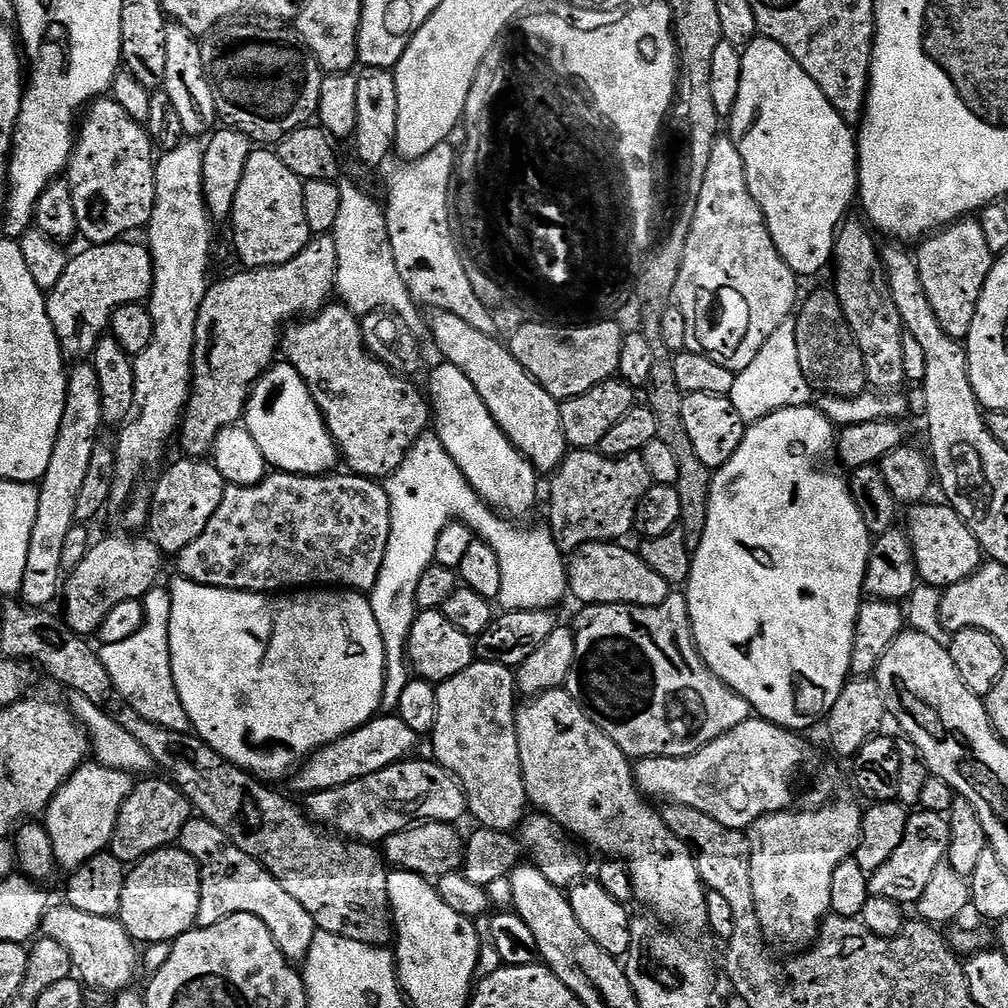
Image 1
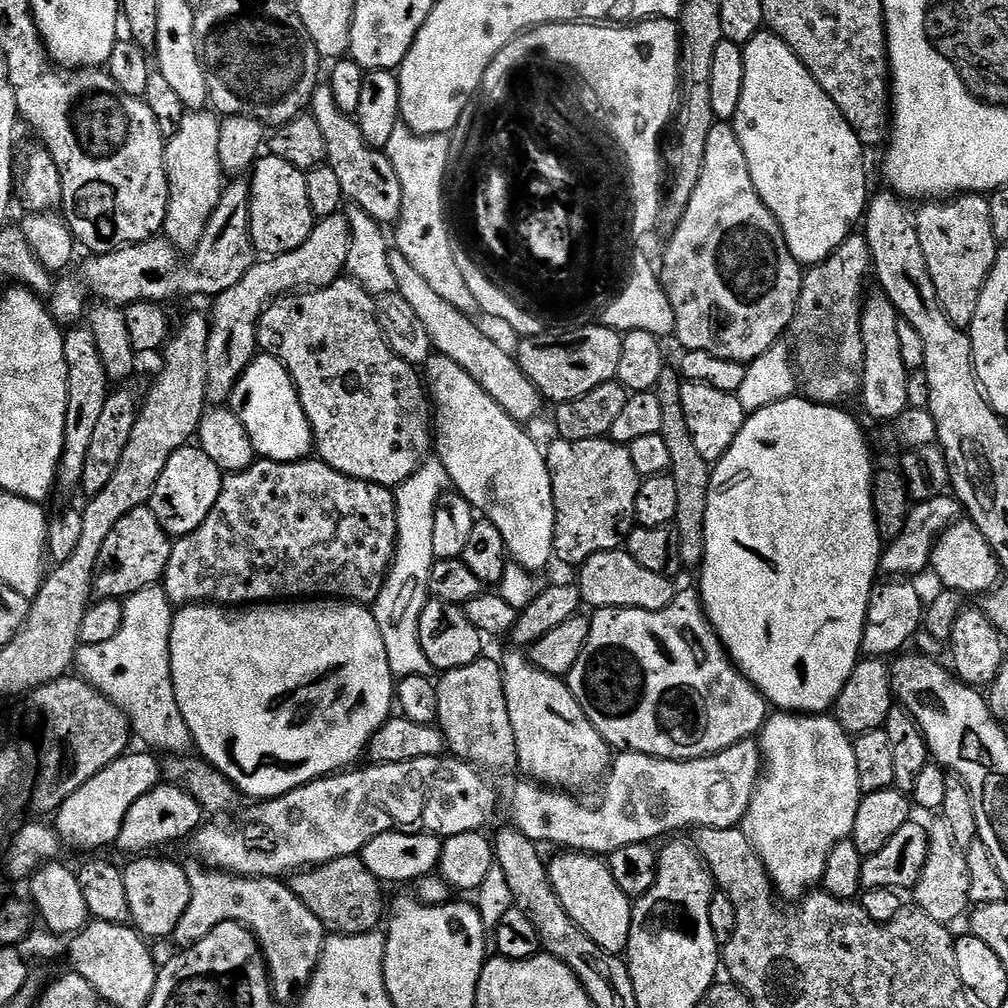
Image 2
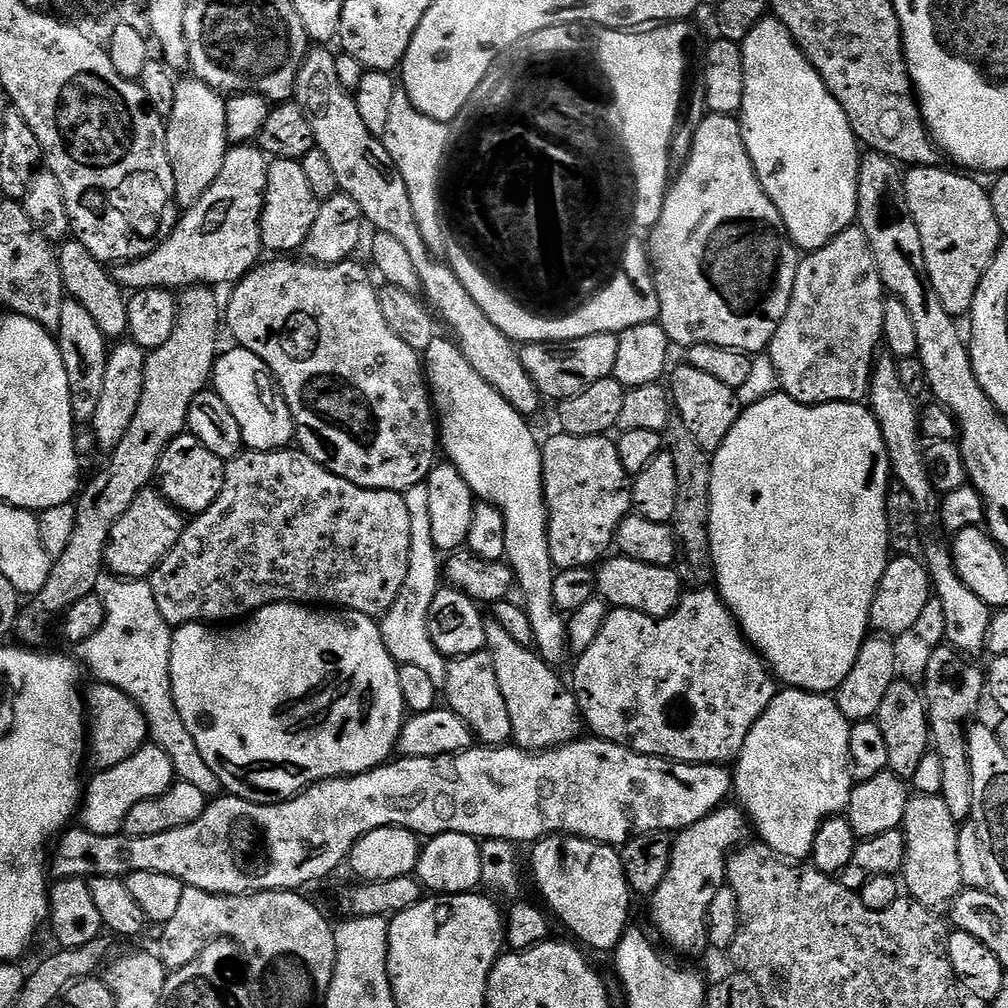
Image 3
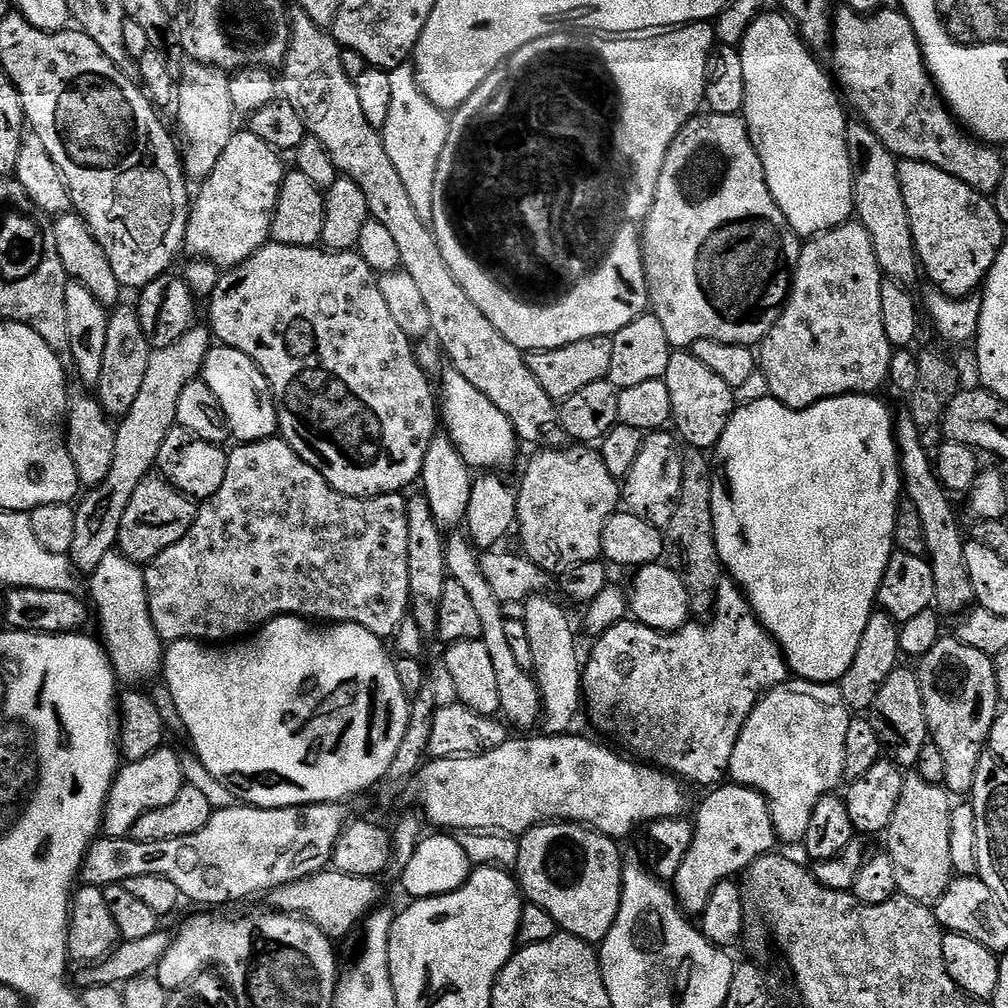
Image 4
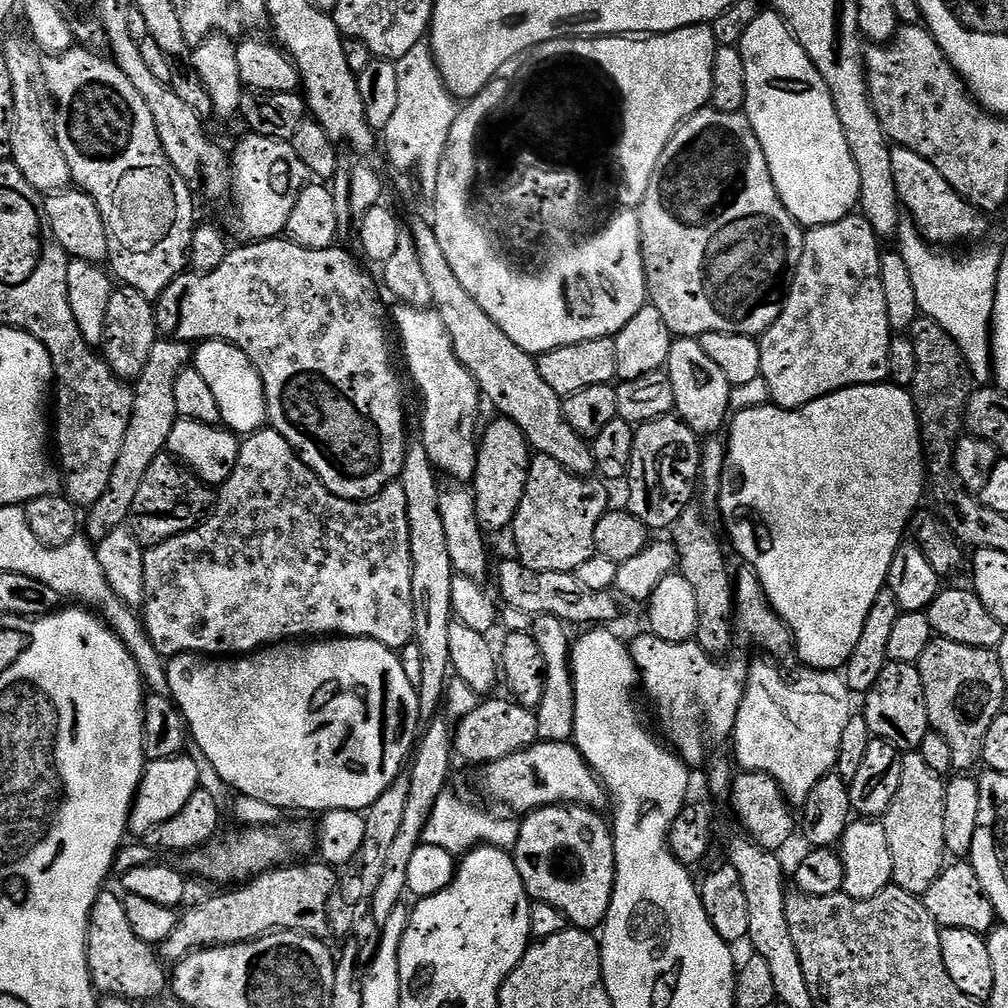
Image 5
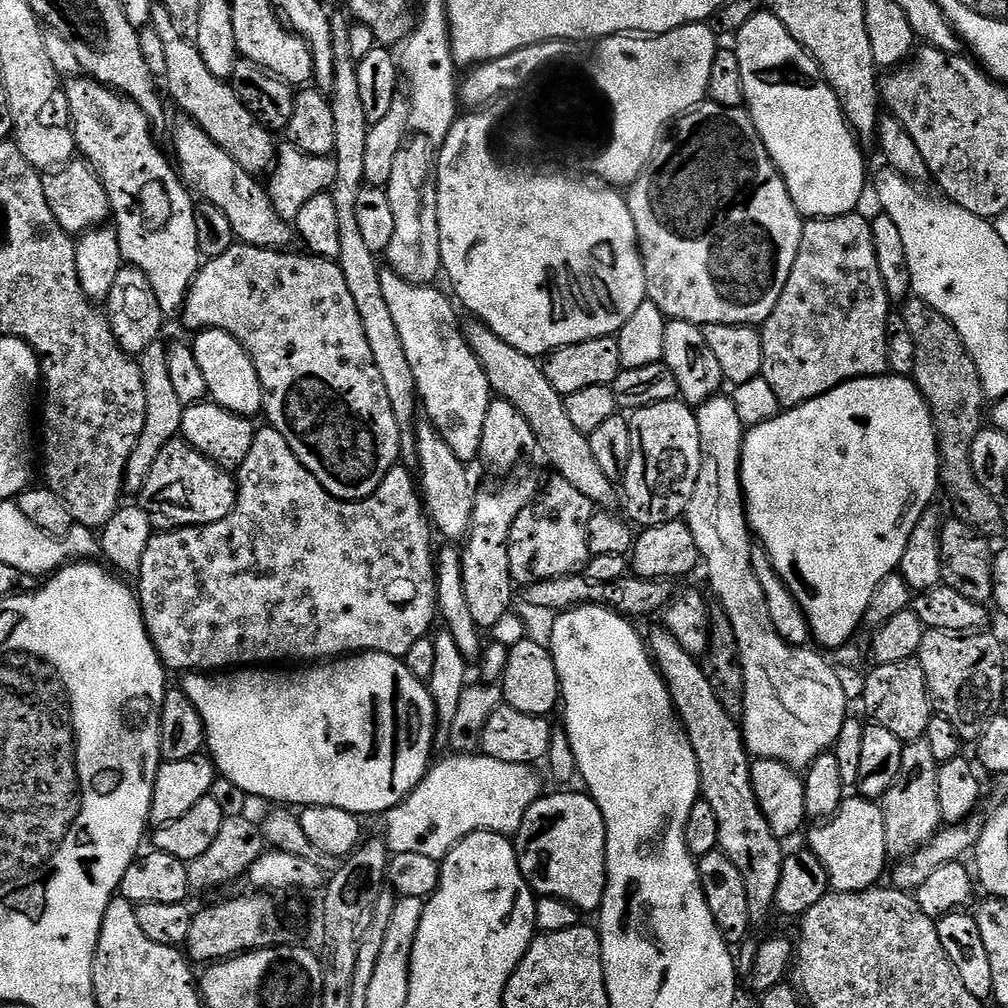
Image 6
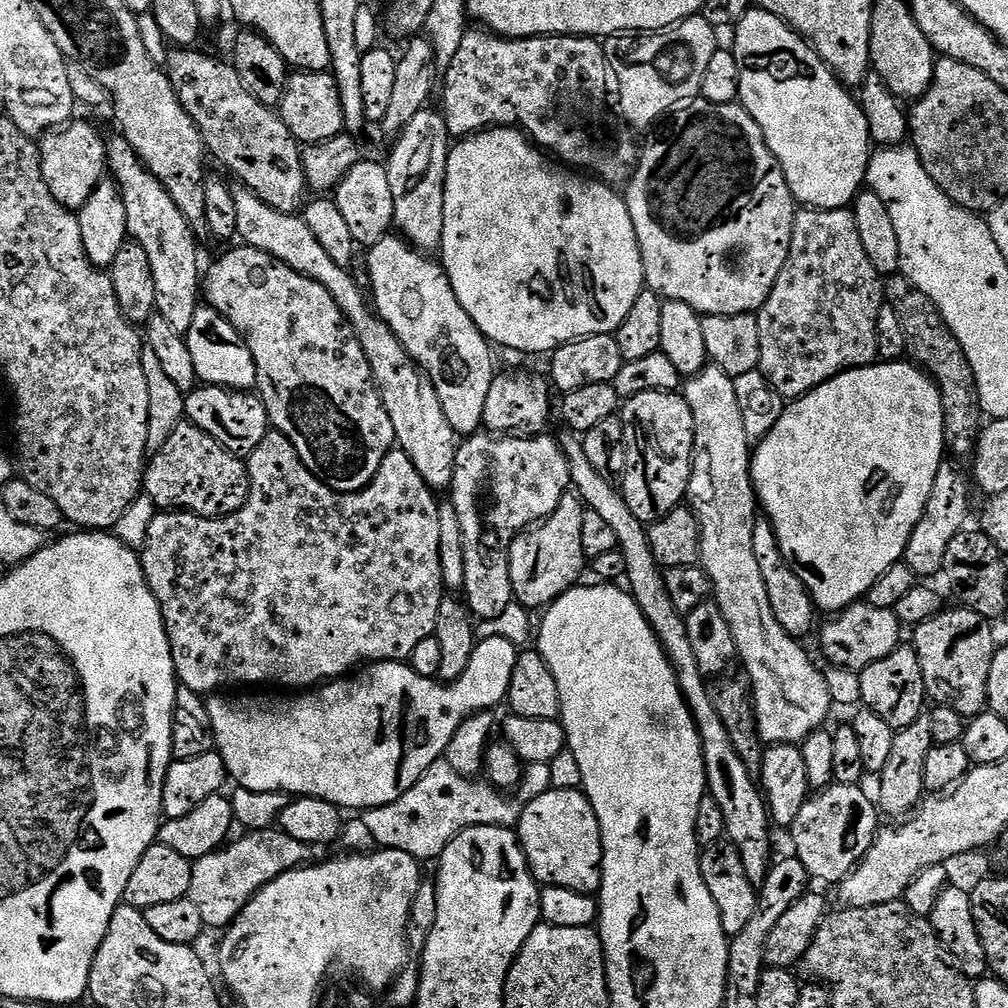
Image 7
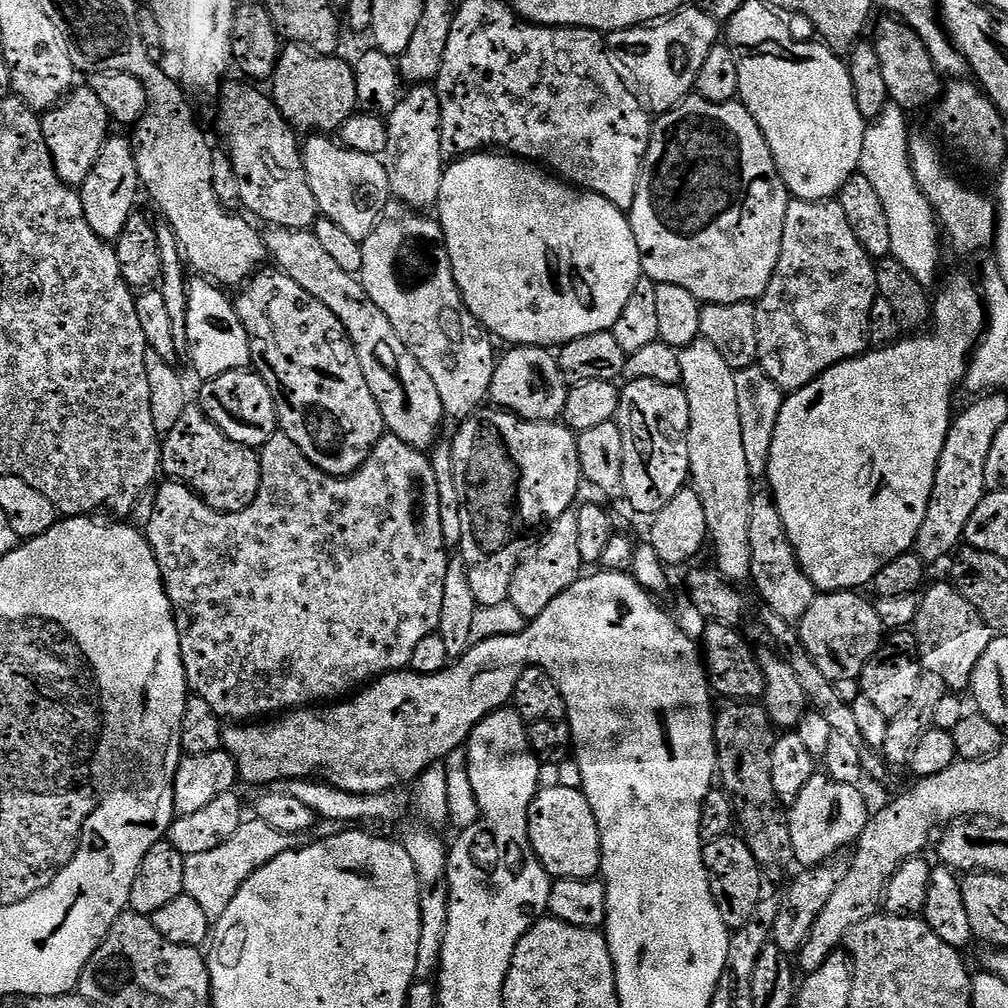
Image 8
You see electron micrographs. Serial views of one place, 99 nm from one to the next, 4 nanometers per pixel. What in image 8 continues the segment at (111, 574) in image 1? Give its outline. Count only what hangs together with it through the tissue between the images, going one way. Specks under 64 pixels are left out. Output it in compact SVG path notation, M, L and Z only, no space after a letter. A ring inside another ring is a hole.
M189 403L178 418L174 430L163 437L160 446L160 466L168 480L178 480L198 493L205 502L219 512L241 512L258 498L262 482L262 466L257 449L247 448L226 436L200 411L199 403Z

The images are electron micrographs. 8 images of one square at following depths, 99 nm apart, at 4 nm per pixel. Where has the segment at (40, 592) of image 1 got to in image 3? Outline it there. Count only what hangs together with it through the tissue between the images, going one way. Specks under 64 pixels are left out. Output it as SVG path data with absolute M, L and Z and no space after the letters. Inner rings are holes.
M68 298L62 306L62 315L58 330L54 333L56 344L60 347L62 362L66 366L66 378L70 378L70 406L77 425L91 425L94 410L98 410L98 401L102 399L102 386L106 382L106 362L110 351L110 342L98 330L94 318L82 307L82 302Z

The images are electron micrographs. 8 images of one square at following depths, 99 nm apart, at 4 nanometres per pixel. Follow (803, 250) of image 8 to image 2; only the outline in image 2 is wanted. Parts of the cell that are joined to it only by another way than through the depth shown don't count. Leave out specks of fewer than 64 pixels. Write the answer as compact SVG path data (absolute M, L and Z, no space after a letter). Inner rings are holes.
M860 234L845 238L838 250L804 272L802 290L790 329L794 367L803 399L836 406L841 403L843 396L855 397L859 393L860 374L864 371L864 283L870 280L871 272L870 246Z

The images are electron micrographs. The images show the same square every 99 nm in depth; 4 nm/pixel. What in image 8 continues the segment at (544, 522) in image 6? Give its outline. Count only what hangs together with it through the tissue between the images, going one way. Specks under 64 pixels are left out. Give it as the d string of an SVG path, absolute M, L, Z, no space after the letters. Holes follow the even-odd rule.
M570 510L562 514L543 533L542 539L523 557L522 563L516 568L516 573L510 586L508 603L517 608L525 621L535 621L574 582L581 579L582 554L578 551L578 514Z

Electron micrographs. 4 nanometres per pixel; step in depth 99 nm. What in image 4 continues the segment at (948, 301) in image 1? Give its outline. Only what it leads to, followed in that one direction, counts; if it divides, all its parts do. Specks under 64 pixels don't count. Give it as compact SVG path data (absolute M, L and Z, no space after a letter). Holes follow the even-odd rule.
M899 161L898 186L902 186L902 202L906 202L906 214L910 218L923 275L928 275L931 287L943 295L971 297L988 279L988 271L994 266L1000 247L1006 243L1006 226L998 218L995 203L985 193L954 178L954 174L946 174L946 170L938 170L938 166L930 166L926 162Z

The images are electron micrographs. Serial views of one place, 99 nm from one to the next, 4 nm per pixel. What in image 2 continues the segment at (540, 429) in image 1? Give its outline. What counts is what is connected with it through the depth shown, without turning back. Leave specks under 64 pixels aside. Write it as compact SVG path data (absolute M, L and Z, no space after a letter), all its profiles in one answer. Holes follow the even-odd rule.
M392 250L389 251L388 258L396 291L402 298L406 298L406 302L410 302L414 314L418 314L418 319L422 321L422 326L426 326L426 334L430 334L433 349L439 355L450 358L450 362L458 362L458 366L462 366L462 370L466 370L466 374L470 374L470 378L474 378L474 382L478 382L478 386L482 386L482 390L486 390L486 394L490 394L490 398L494 398L494 402L498 402L498 406L502 406L502 410L506 410L510 418L521 422L534 419L540 412L542 397L530 382L530 378L526 378L526 374L516 362L515 355L509 349L507 352L506 349L499 348L475 324L477 321L473 317L462 314L462 310L450 306L446 298L434 294L426 278L422 278L422 274L418 274L418 270L410 266L403 254Z

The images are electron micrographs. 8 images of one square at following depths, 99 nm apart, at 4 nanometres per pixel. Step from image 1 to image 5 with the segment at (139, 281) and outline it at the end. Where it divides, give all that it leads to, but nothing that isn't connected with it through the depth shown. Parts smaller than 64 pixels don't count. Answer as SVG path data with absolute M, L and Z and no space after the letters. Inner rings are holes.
M244 134L244 137L236 144L236 149L231 149L230 159L232 162L232 183L230 185L230 200L236 203L236 232L244 242L255 242L257 240L275 240L287 229L290 222L290 213L294 210L294 202L298 202L298 194L303 188L310 183L310 177L306 166L302 163L302 158L298 158L298 154L294 154L294 146L287 140L275 140L274 138L266 138L265 136L257 136L255 134Z

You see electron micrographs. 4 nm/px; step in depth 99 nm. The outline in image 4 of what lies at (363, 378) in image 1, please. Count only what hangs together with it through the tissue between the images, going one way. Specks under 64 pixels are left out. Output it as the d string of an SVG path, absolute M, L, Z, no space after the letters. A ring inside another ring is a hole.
M269 242L265 244L263 248L258 249L250 258L246 258L246 262L242 262L237 268L227 269L227 271L221 275L218 286L212 291L212 295L207 301L207 304L209 320L207 320L207 323L210 325L215 339L225 348L242 350L242 354L246 354L252 359L253 362L260 367L260 373L268 380L268 389L272 391L272 397L276 403L276 413L278 414L278 422L280 423L278 429L279 435L302 457L303 460L305 460L306 463L310 466L314 466L318 470L318 474L322 474L322 478L326 478L326 482L330 482L330 486L334 491L341 492L347 496L353 496L354 498L390 496L403 493L405 491L403 488L410 487L412 483L415 485L417 481L419 481L422 470L424 469L424 463L426 462L426 450L430 450L430 442L435 440L438 435L438 429L436 429L436 424L438 428L438 392L434 387L433 381L432 384L428 381L429 373L416 360L416 349L413 341L409 340L406 334L402 334L402 329L398 326L398 322L394 322L394 317L390 314L390 310L386 306L386 301L382 298L382 290L380 289L377 273L373 272L370 266L366 266L366 262L360 256L359 251L349 250L346 252L334 252L325 250L320 246L314 248L299 248L298 246L286 246L285 244Z

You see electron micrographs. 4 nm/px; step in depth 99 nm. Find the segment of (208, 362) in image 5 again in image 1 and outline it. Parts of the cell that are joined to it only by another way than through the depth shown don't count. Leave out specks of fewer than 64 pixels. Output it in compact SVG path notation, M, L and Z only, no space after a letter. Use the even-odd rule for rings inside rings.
M273 363L253 384L242 424L254 442L258 442L258 450L262 450L266 462L273 469L299 476L322 476L335 469L332 467L336 460L338 464L338 449L330 430L324 425L324 416L292 364Z

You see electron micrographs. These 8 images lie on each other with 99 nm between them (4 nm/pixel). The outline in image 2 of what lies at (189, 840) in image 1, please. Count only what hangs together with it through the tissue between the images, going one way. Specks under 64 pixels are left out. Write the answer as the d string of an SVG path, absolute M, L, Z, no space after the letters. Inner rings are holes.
M199 862L187 865L190 878L190 906L171 934L181 949L194 946L222 922L238 922L256 936L272 982L272 995L282 1006L295 1005L308 988L324 949L326 930L280 878L234 876Z

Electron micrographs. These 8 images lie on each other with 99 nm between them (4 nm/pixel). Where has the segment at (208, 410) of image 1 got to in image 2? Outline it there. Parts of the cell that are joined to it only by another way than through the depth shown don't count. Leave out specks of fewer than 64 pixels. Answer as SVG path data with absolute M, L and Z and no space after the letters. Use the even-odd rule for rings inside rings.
M344 214L316 220L312 233L298 250L290 250L275 258L264 258L253 263L250 270L230 290L211 301L210 342L206 342L206 390L213 405L220 406L231 397L234 386L246 366L257 355L256 325L260 315L274 300L301 290L325 288L345 275L350 254L352 231Z

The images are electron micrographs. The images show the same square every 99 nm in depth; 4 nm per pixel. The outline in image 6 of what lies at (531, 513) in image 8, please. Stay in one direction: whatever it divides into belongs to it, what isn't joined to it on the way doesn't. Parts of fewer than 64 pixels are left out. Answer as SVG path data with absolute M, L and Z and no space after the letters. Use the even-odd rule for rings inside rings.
M508 480L505 484L500 484L497 488L492 488L489 492L477 495L474 499L474 510L472 511L472 524L468 527L466 543L462 548L464 561L462 562L462 582L466 588L466 603L470 606L470 614L474 617L476 627L481 630L495 629L496 624L503 616L509 615L512 604L512 588L514 581L510 574L508 565L508 539L514 518L526 510L526 506L531 504L538 495L538 484L532 480Z

